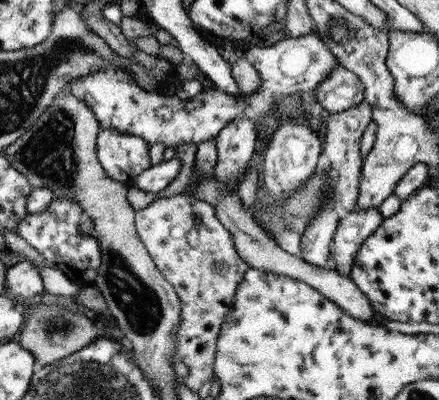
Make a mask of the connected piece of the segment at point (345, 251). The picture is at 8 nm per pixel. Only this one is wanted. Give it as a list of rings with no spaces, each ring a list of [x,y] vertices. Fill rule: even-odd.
[[[364,207],[358,211],[352,211],[346,214],[346,218],[339,220],[339,224],[331,243],[331,258],[334,259],[336,266],[333,268],[346,277],[350,276],[350,267],[352,261],[356,260],[358,249],[370,234],[373,234],[383,222],[382,213],[379,207]]]

